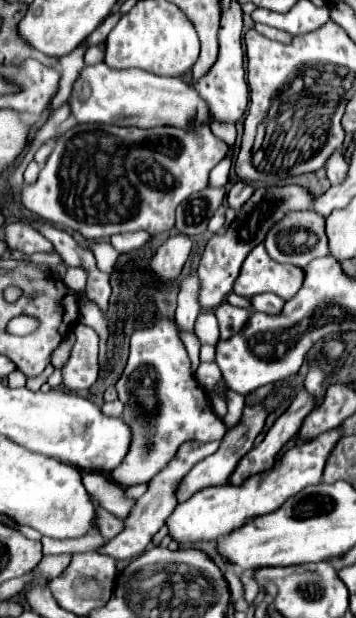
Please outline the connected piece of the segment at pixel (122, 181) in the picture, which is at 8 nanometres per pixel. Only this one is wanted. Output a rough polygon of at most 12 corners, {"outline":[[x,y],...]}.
{"outline":[[75,124],[21,204],[151,236],[229,146],[207,124]]}

